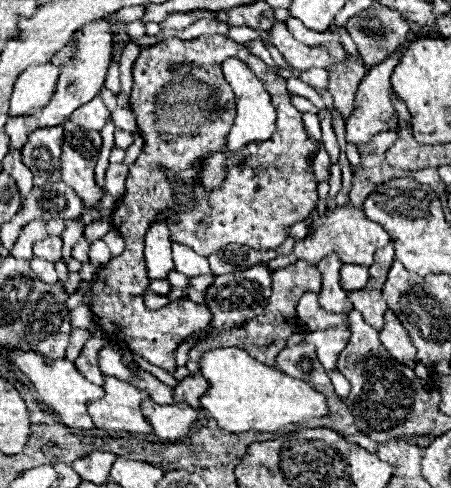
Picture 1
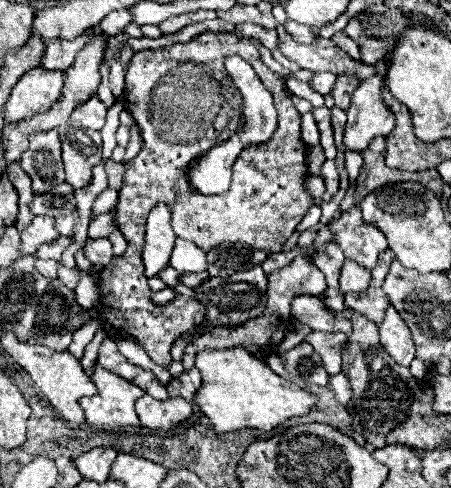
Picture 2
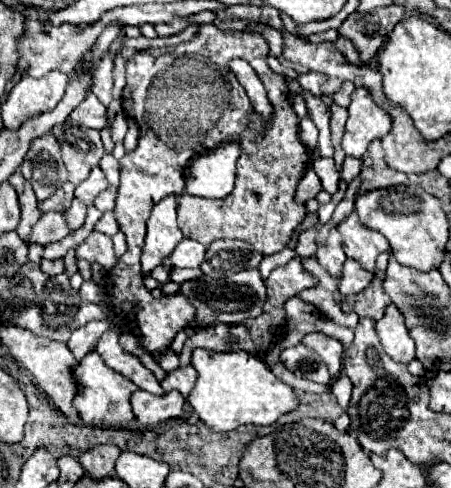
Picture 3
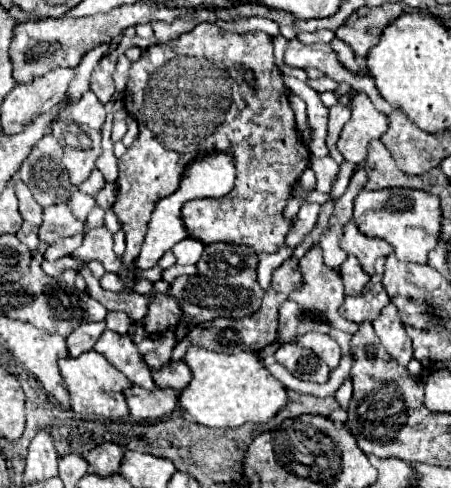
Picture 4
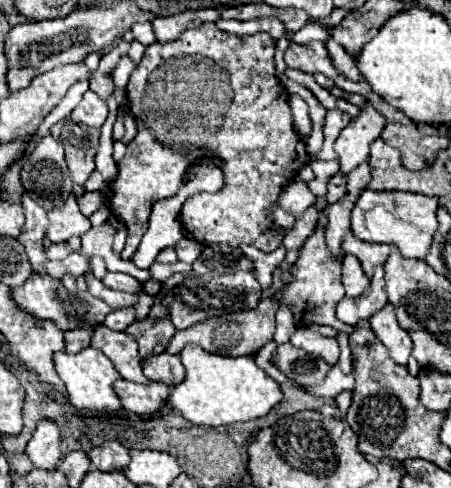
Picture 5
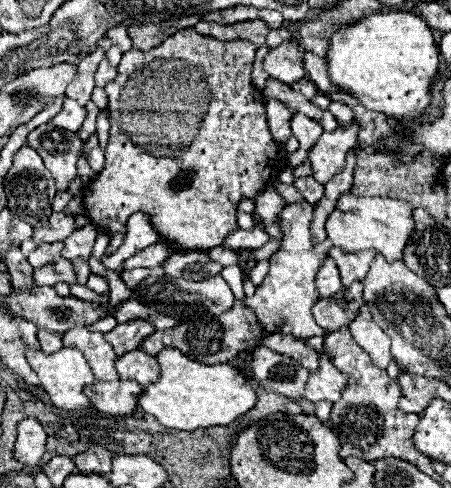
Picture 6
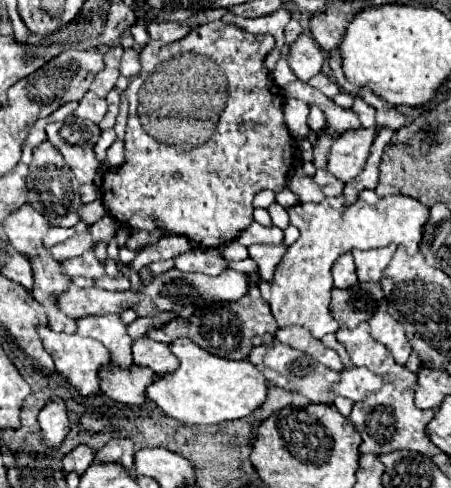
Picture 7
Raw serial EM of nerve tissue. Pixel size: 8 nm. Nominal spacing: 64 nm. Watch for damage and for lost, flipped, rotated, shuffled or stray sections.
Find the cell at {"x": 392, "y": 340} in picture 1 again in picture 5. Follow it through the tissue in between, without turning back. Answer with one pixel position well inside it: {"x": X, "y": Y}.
{"x": 385, "y": 326}

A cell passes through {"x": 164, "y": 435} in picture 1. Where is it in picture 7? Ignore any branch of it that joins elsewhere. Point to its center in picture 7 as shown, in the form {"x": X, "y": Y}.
{"x": 127, "y": 387}

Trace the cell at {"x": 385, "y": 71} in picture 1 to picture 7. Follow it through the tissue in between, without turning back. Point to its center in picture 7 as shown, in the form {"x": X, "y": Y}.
{"x": 348, "y": 157}

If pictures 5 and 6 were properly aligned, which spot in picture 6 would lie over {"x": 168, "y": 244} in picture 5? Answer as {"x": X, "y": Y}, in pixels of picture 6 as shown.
{"x": 147, "y": 250}

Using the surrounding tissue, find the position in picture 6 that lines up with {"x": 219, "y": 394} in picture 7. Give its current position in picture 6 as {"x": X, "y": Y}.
{"x": 200, "y": 399}

